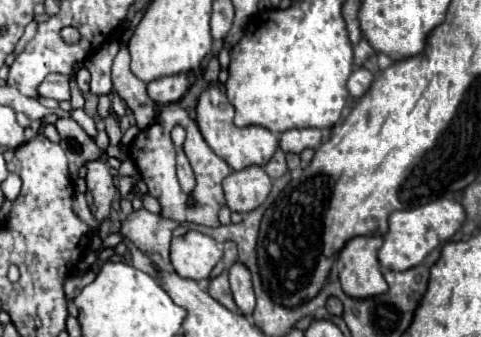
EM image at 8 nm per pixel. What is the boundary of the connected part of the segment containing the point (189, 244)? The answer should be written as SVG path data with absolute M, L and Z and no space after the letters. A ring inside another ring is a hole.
M189 230L185 236L171 240L171 264L183 278L205 280L223 256L223 246L211 236Z

